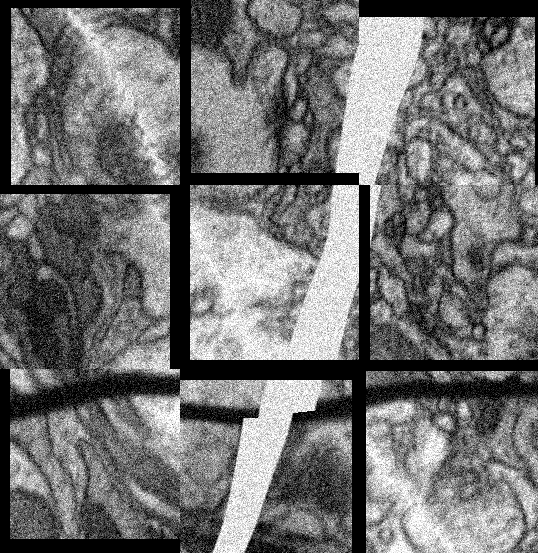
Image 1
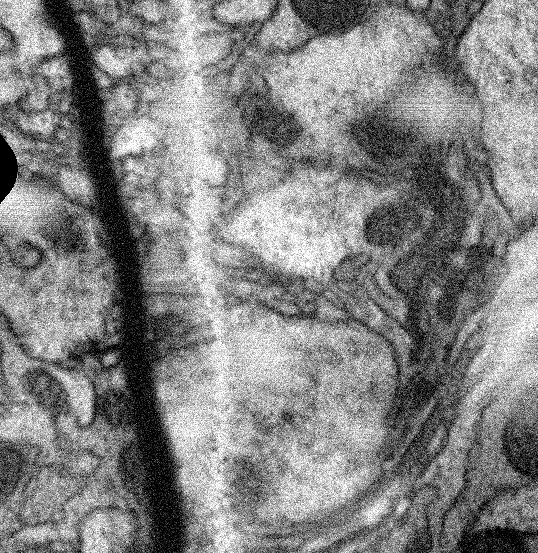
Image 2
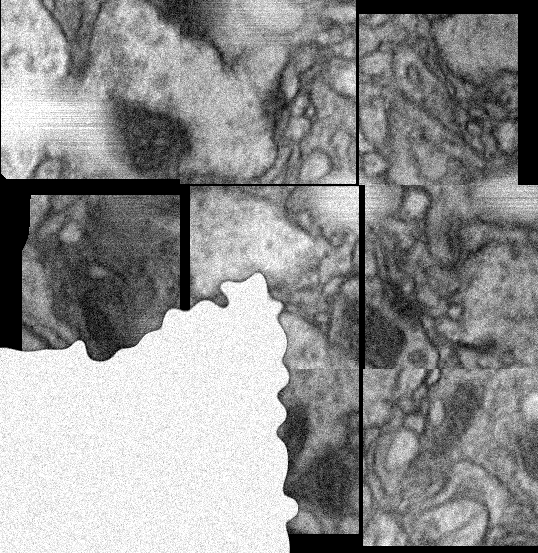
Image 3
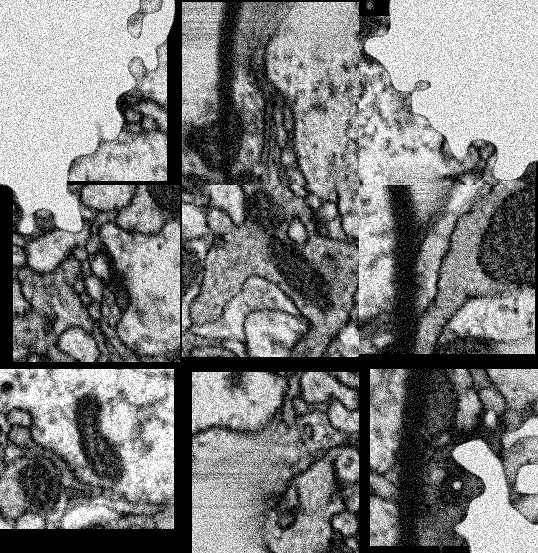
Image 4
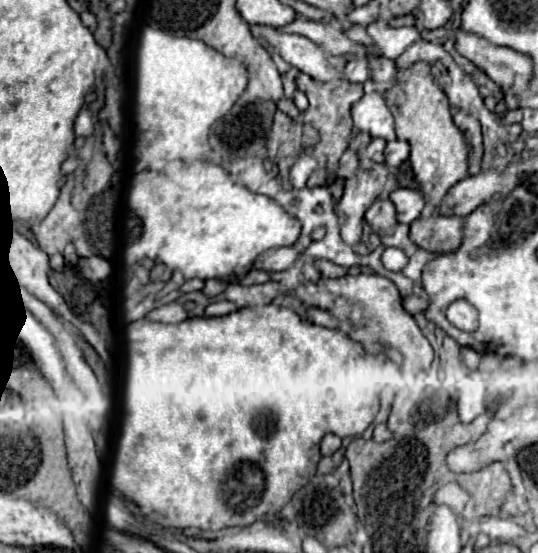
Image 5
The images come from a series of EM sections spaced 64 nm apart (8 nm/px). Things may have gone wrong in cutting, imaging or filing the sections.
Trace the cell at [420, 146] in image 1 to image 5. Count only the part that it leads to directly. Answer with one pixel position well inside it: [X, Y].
[382, 69]

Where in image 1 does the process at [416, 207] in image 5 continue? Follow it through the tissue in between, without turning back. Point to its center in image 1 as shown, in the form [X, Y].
[439, 223]

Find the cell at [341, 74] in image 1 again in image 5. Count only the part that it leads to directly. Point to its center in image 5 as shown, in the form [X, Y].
[295, 50]

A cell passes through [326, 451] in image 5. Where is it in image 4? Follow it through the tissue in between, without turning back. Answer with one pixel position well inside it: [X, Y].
[20, 418]

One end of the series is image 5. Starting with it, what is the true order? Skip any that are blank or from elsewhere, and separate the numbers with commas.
5, 2, 4, 3, 1

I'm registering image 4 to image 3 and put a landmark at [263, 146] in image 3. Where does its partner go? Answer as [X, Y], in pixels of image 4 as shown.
[130, 324]

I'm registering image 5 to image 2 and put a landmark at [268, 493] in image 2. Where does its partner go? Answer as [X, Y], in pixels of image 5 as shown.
[222, 495]

